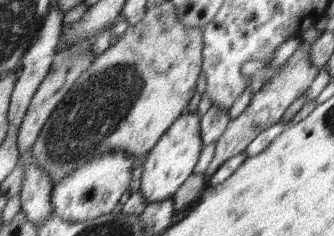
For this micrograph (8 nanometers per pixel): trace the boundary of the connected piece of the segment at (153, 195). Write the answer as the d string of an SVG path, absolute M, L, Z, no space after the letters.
M184 112L174 120L174 124L164 132L158 143L152 151L146 156L144 170L141 175L141 187L139 191L142 193L144 200L148 203L160 202L173 196L177 188L193 173L194 167L198 163L200 154L203 150L200 134L200 120L197 112Z

